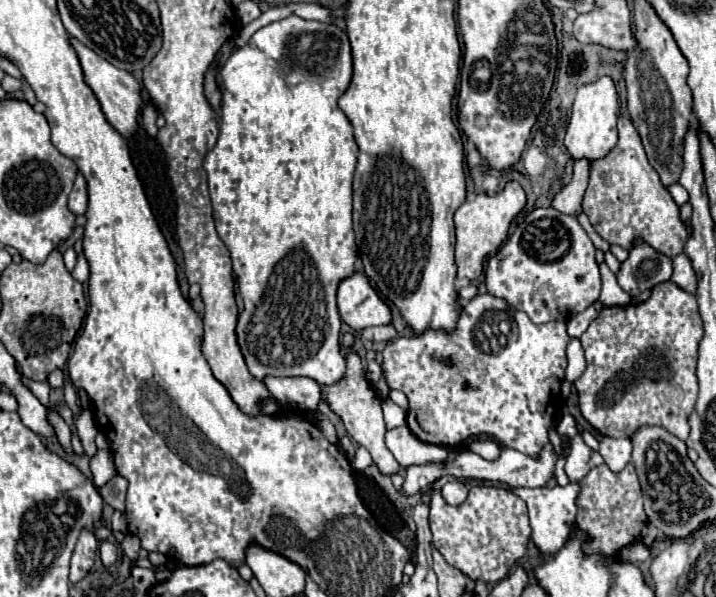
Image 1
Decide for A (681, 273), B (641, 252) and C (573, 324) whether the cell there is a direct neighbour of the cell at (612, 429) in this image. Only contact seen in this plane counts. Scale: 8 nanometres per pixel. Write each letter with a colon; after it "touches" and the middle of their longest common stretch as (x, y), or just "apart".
A: touches (682, 288)
B: touches (660, 283)
C: touches (590, 323)

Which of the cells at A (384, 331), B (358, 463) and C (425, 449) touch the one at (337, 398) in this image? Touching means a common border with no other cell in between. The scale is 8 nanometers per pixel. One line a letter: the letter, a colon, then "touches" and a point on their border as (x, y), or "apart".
A: apart
B: touches (366, 450)
C: touches (390, 450)

